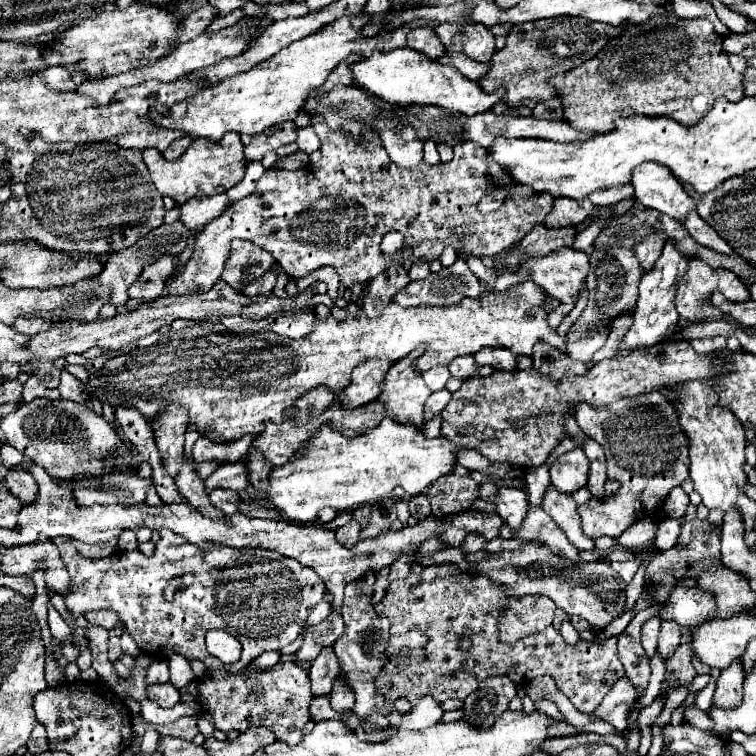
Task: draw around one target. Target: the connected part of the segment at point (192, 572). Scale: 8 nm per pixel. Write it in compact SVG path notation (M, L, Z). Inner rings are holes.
M166 528L160 530L152 558L146 558L140 550L132 550L92 560L84 558L72 542L64 542L58 548L72 576L72 592L64 602L74 618L88 610L114 610L124 618L126 632L136 640L142 654L164 658L182 654L188 660L202 660L212 670L226 668L230 674L244 670L262 652L282 650L292 644L306 616L326 592L324 582L312 568L304 568L296 560L268 560L260 548L210 548L204 552L174 532L166 532ZM162 562L166 572L162 570L160 574ZM174 576L180 578L180 584L172 602L168 602L164 600L164 590ZM212 628L224 628L240 640L242 658L238 662L222 664L206 652L204 638Z

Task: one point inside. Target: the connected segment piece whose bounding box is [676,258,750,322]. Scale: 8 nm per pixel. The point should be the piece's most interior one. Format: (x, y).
(692, 297)

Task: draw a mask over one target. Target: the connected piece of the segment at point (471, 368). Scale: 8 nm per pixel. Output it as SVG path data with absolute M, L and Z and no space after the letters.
M460 356L460 358L454 358L452 364L448 366L452 376L454 378L460 378L460 380L466 380L470 378L472 374L476 374L480 370L480 366L474 362L472 356Z

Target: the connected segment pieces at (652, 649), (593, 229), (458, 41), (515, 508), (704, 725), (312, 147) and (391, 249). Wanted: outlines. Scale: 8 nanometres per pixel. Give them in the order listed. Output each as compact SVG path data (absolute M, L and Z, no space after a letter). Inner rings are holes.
M650 618L642 626L642 646L648 656L656 654L656 640L658 640L658 632L660 632L660 622L662 622L660 618Z
M602 220L602 222L592 222L590 226L582 228L582 230L578 232L576 240L574 240L574 248L576 248L576 250L586 250L588 246L592 246L592 242L596 240L596 236L602 232L604 226L606 226L606 222Z
M440 24L434 32L448 52L462 52L476 62L490 62L496 52L494 36L484 24L476 24L476 28L468 28L468 32L460 32L456 24Z
M502 486L496 492L496 512L502 516L502 520L512 528L518 530L524 514L526 514L526 492L518 490L518 488L508 488Z
M692 704L692 706L688 706L688 708L684 710L684 720L686 720L688 724L692 724L692 726L700 728L700 730L708 730L708 732L712 732L712 730L714 730L714 722L710 720L708 712L704 712L704 710L696 708L694 704Z
M312 126L302 128L302 130L298 132L296 144L298 144L298 150L300 150L300 152L306 152L306 154L316 152L316 150L320 148L320 140L318 140L318 136L316 136L316 132L314 132Z
M388 232L388 236L384 236L384 240L382 240L384 256L394 256L398 252L400 244L402 244L402 236L398 232Z

